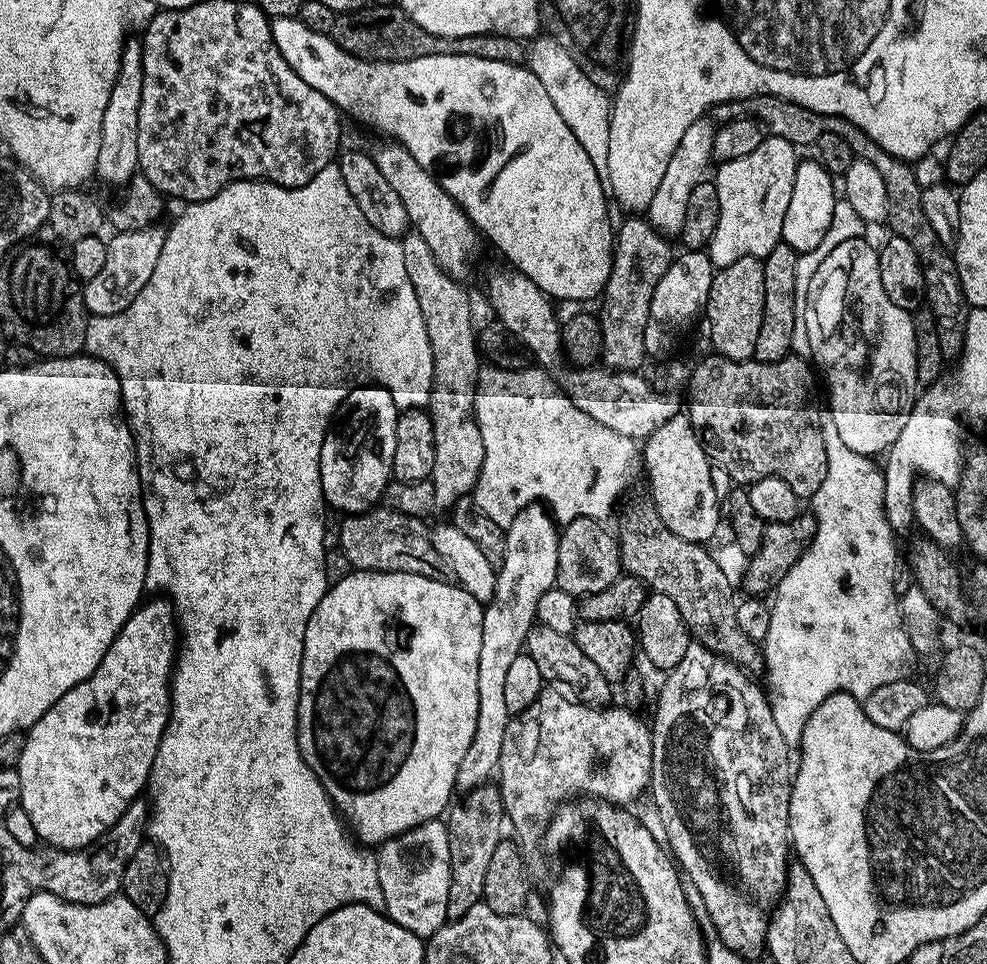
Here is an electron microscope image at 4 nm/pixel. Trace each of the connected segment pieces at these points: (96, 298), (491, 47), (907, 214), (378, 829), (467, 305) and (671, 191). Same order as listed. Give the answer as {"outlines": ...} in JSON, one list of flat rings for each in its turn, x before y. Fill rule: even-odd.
{"outlines":[[[151,226,133,232,116,232,113,240,107,241,106,262,102,271,83,285,84,305,89,314,122,314,122,310,126,310,126,306,130,306,130,302,142,294,142,286,150,282,150,274,154,274,154,266,158,266,158,254,162,254,165,235,163,227]],[[365,6,358,12,339,13,330,33,333,42,352,56,363,60,413,60,427,56,473,56,494,62,518,64,525,59,526,48,523,43,509,36,478,34,466,38,442,38,430,34,418,26,418,22,395,6,377,8]],[[750,96,747,100,727,100,725,104,718,104,711,109,710,116,717,125,745,118,757,120,767,135,786,138,786,142,797,146,815,145,821,132,842,134,842,138,850,142,850,150,856,159,870,162,870,166,878,170,878,175,886,185,887,227,892,227,891,231,895,235,906,238,906,242,914,246,914,254,918,254,918,262,924,268,924,298,927,308,932,311,938,322,938,338,945,353,959,353,964,343,964,320,969,314,969,309,966,307,964,291,958,278,956,257,940,241,938,234,934,234,930,221,926,219,926,213,922,211,922,184,916,181,916,176,912,173,913,165,909,161,894,158,886,150,882,150,882,146,878,146,874,138,870,138,841,116,818,114,814,110,798,106,798,102,790,102,781,96]],[[353,570,346,578,329,587,322,602,318,602,314,614,310,614,300,667,300,697,296,719,298,746,306,766,314,770,317,780,322,782,335,804,337,813,345,825,355,833,361,845,379,846,414,826,437,819,449,807,453,799,452,792,457,791,456,775,460,773,463,765,460,763,469,759,474,726,478,726,478,650,482,650,484,609,485,605,476,600,474,594,447,579,435,580,422,574,405,572]],[[412,230,400,240,400,245,402,263,406,265,410,286,418,294,422,322,426,322,426,334,430,338,432,393,426,405,434,426,434,470,430,479,436,508,448,510,475,489,484,467,482,434,476,421,476,389,482,367,478,332,475,327,472,329,472,300,467,290,434,258,434,250,430,250,426,238]],[[701,118,690,122,686,134,682,134,682,142,674,146,674,154,666,166,666,174,654,198,650,198,650,206,646,209,646,219,657,232,668,238,679,237,682,230,682,218,686,214,686,205,690,198,690,190,698,186,709,175,714,164,712,150,717,125,711,119],[708,167,709,172,708,172]]]}

